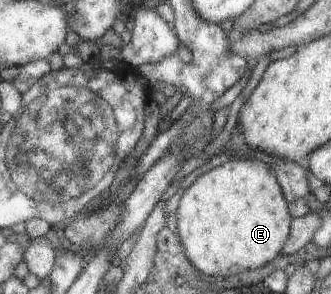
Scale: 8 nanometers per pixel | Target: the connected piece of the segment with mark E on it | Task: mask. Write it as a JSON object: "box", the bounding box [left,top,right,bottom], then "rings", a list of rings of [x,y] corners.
{"box":[177,155,291,277],"rings":[[[260,155],[254,159],[236,159],[228,161],[223,165],[215,167],[211,171],[208,171],[197,177],[194,183],[190,184],[190,189],[183,197],[180,207],[177,209],[178,213],[178,231],[183,239],[187,251],[187,257],[190,258],[194,265],[198,266],[198,269],[202,273],[210,276],[222,276],[228,277],[236,273],[242,273],[242,271],[250,271],[261,268],[267,263],[270,263],[273,259],[276,259],[283,251],[283,247],[289,238],[289,231],[291,230],[291,219],[290,212],[288,211],[288,201],[284,197],[282,188],[276,179],[273,167],[270,164],[264,163],[260,159]]]}

